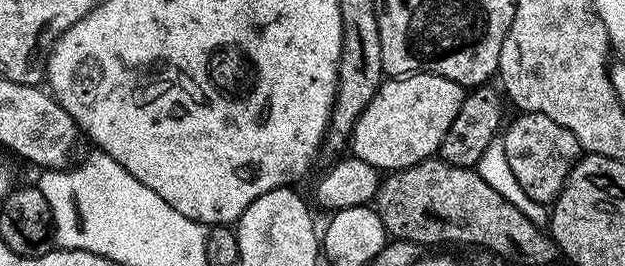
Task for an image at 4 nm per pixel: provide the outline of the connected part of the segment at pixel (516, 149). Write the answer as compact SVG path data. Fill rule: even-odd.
M526 111L517 114L517 119L507 127L502 135L502 142L506 149L506 161L510 161L510 169L518 185L522 185L522 193L530 197L535 203L551 205L568 186L568 177L572 168L582 158L582 146L578 137L570 133L558 121L550 121L542 113Z

